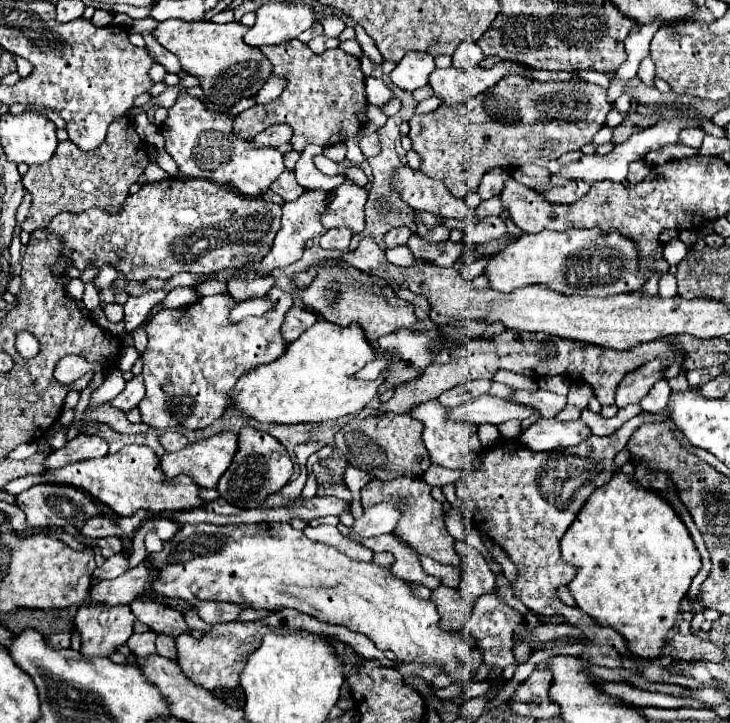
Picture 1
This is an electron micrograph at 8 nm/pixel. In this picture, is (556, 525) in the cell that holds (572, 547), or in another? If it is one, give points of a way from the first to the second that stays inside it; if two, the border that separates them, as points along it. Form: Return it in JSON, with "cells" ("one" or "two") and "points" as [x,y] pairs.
{"cells":"two","points":[[568,586],[575,578],[576,567],[563,559],[560,542],[587,500]]}

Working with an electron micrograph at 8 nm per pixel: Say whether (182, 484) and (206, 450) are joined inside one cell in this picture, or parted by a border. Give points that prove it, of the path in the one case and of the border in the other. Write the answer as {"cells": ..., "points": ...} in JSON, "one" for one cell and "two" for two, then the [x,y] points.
{"cells":"two","points":[[160,458],[160,466],[162,472],[165,474],[165,477],[167,477],[167,479],[173,479],[180,474],[187,474],[200,485],[200,488]]}

